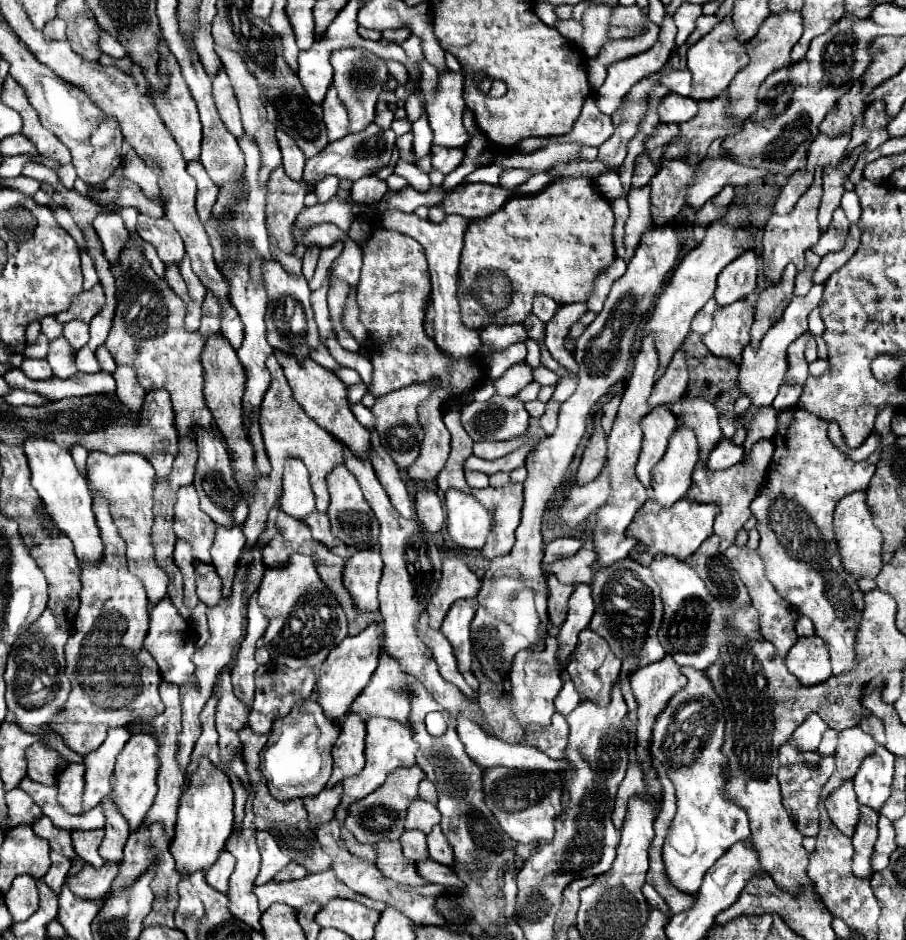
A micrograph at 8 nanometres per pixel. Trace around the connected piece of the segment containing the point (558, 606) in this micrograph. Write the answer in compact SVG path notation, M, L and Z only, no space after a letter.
M548 577L548 619L552 627L560 627L566 619L566 601L572 595L574 585L564 585L556 577Z

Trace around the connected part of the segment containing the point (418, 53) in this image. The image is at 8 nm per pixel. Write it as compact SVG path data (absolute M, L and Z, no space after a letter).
M408 37L404 43L402 43L406 55L410 57L410 61L416 65L420 59L422 59L422 47L420 47L420 39L418 37Z

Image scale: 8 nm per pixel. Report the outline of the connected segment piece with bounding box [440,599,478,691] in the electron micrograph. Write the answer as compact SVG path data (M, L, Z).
M456 601L452 609L446 613L440 631L446 635L450 645L454 647L454 655L458 659L458 669L468 681L468 685L476 691L478 681L472 675L472 645L470 645L470 623L474 619L476 601Z

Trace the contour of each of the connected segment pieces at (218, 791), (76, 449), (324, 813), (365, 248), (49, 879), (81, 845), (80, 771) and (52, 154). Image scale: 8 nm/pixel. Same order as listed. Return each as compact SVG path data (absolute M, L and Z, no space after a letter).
M208 759L200 761L198 771L192 773L190 777L190 787L188 791L180 797L180 807L178 807L178 821L176 821L176 833L170 843L170 853L176 859L176 871L180 875L188 875L194 871L208 871L220 851L224 849L226 839L232 833L232 813L234 797L232 797L232 787L230 779Z
M72 445L70 453L72 453L74 461L76 461L76 467L80 467L80 473L86 475L86 457L88 457L88 451L82 445Z
M334 785L332 789L324 789L322 793L304 799L304 807L310 819L310 829L316 829L318 825L326 823L328 817L334 817L336 807L340 805L340 797L342 797L342 785Z
M378 225L370 233L370 237L360 243L360 249L362 273L358 283L358 303L360 319L370 333L374 365L372 383L368 391L374 397L380 397L400 387L406 387L412 381L424 381L426 377L440 379L440 387L432 393L428 401L420 405L420 425L424 429L424 441L418 459L408 467L408 475L412 479L432 481L436 473L444 467L450 453L450 433L442 423L444 401L452 395L472 391L484 377L484 367L474 359L464 359L450 365L446 355L438 351L434 341L424 335L422 321L426 299L430 295L430 275L424 249L418 241Z
M50 849L50 859L52 859L52 865L50 865L48 873L46 873L42 879L44 879L44 883L46 883L52 891L60 893L60 887L62 887L64 877L66 877L66 873L68 873L68 869L70 869L72 863L70 863L68 857L64 857L62 853L56 853L56 851L52 851L52 849Z
M92 829L92 831L70 831L72 835L72 845L74 851L80 853L78 857L82 857L86 863L90 863L92 867L102 867L104 861L98 855L98 845L104 839L104 829Z
M68 763L66 769L58 775L58 803L64 805L68 813L82 813L82 795L84 795L84 763Z
M26 113L22 117L24 121L24 127L22 127L22 133L32 141L36 143L36 149L40 155L44 157L50 157L52 161L58 161L60 165L66 165L70 163L70 151L66 147L62 147L62 143L58 141L58 137L54 133L50 133L48 129L44 129L36 117L36 113Z

